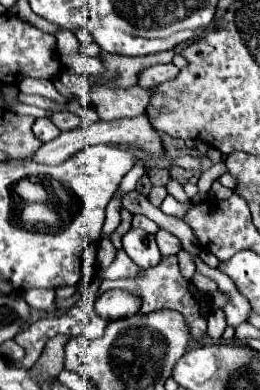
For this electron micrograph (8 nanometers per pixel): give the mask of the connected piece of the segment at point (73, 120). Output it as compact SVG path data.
M56 112L52 116L54 124L58 124L60 130L72 130L72 128L78 128L78 126L84 126L82 118L78 114L70 114L70 112Z

